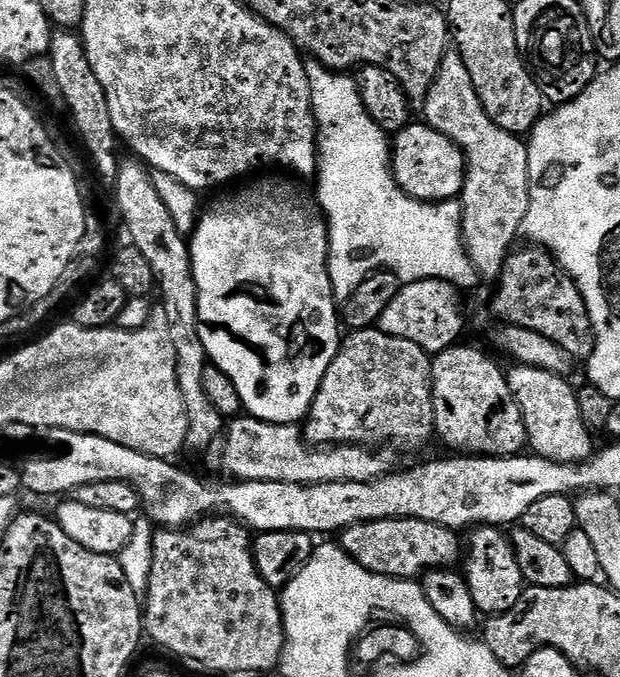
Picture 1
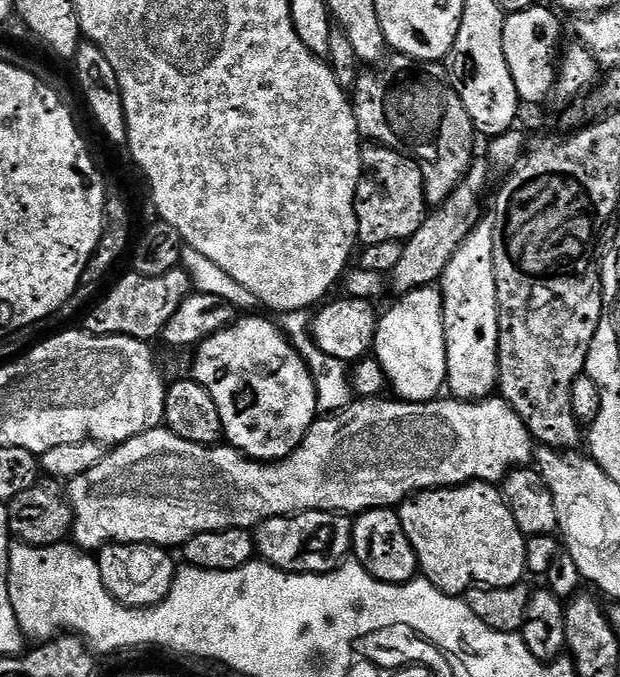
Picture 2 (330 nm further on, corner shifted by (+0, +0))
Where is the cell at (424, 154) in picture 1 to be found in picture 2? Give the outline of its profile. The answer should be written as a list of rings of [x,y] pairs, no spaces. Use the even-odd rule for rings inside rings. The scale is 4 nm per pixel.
[[[383,146],[361,147],[360,163],[362,175],[356,187],[359,243],[367,246],[391,240],[408,241],[426,217],[422,170],[410,157]]]

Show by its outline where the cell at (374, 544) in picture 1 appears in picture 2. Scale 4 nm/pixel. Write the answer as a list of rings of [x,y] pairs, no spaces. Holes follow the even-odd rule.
[[[297,512],[294,516],[275,516],[257,524],[254,529],[254,552],[265,564],[272,564],[283,572],[319,574],[333,572],[352,551],[352,520],[339,512]]]

